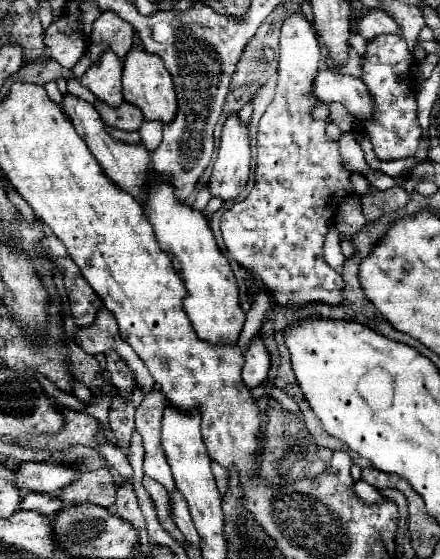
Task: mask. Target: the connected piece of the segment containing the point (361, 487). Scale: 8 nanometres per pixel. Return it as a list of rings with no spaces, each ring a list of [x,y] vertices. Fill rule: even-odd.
[[[364,480],[356,482],[356,484],[354,484],[354,490],[356,490],[358,498],[362,498],[362,500],[364,500],[364,502],[368,502],[368,504],[376,504],[378,500],[384,500],[384,496],[378,492],[378,488],[374,488],[374,486],[366,484]]]

